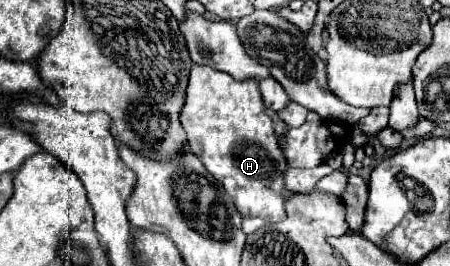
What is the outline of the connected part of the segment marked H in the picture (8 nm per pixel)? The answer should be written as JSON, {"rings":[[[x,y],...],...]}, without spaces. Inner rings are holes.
{"rings":[[[193,64],[191,72],[189,72],[189,84],[187,84],[187,90],[185,90],[185,104],[183,104],[179,114],[181,114],[181,126],[185,128],[187,140],[191,144],[191,152],[203,162],[203,166],[215,176],[215,180],[219,180],[225,186],[229,196],[233,196],[233,202],[237,204],[237,210],[241,210],[241,216],[261,216],[265,222],[281,222],[281,220],[285,220],[285,198],[283,198],[281,190],[283,190],[283,174],[287,170],[287,164],[285,164],[285,158],[281,156],[281,148],[277,146],[277,138],[281,136],[281,132],[285,132],[287,126],[279,120],[275,110],[271,110],[271,108],[267,108],[263,104],[257,82],[255,80],[233,80],[233,76],[229,76],[225,72],[219,72],[219,70],[201,66],[201,64]]]}

